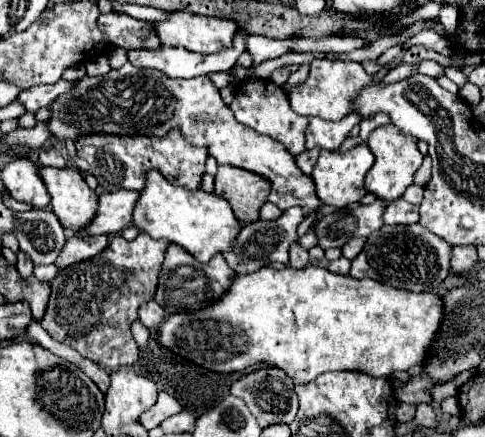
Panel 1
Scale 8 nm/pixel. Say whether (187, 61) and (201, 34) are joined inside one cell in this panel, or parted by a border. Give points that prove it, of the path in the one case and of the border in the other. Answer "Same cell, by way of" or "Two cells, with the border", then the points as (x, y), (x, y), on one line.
Two cells, with the border (162, 45), (181, 47), (191, 52), (206, 55), (220, 53), (221, 50), (229, 49), (229, 46), (232, 46), (233, 36), (237, 32), (238, 27)

